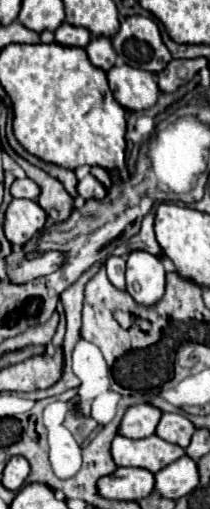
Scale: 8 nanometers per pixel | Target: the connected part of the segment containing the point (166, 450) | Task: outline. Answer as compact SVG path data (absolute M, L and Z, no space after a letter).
M117 434L111 444L111 454L117 466L139 466L155 474L167 464L185 456L185 450L161 440L155 434L143 440L131 440Z

